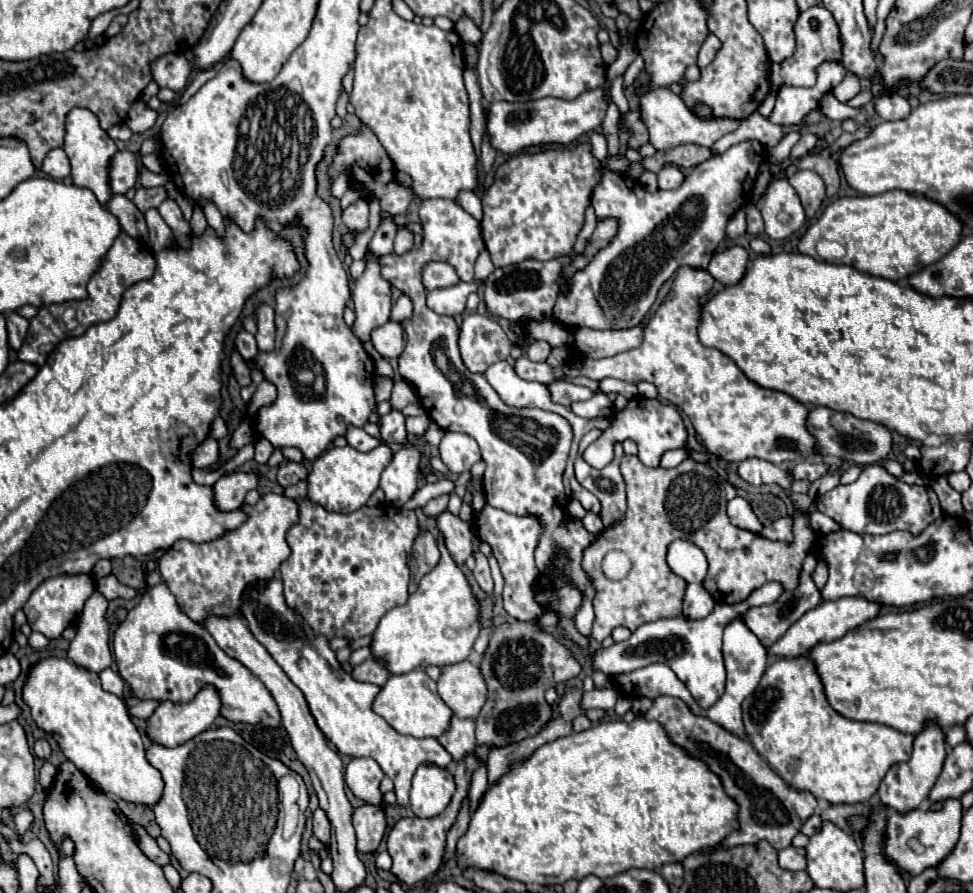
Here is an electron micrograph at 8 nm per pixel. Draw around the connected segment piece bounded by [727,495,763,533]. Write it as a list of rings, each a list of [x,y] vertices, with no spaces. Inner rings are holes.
[[[739,495],[727,503],[727,515],[735,527],[741,527],[753,533],[759,533],[763,529],[763,525],[757,521],[755,513],[751,511],[751,505]]]

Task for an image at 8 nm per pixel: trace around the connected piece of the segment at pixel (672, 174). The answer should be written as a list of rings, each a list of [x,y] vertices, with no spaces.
[[[665,165],[659,173],[657,173],[657,181],[659,181],[659,189],[675,189],[683,183],[683,173],[679,167],[675,165]]]

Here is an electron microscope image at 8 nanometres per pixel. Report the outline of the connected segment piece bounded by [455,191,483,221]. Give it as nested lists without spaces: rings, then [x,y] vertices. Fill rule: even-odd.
[[[459,191],[457,199],[455,199],[469,215],[473,215],[477,221],[481,221],[481,201],[479,201],[479,195],[473,193],[473,191]]]

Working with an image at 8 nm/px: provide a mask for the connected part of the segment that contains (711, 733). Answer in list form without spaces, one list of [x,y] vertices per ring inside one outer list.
[[[655,697],[651,709],[643,717],[647,721],[659,721],[675,745],[679,745],[687,755],[703,761],[719,777],[725,793],[739,805],[739,827],[721,841],[721,849],[733,849],[737,845],[751,845],[759,841],[767,841],[777,851],[785,849],[799,833],[803,821],[815,813],[819,803],[813,795],[787,787],[749,741],[723,729],[707,717],[693,715],[685,701],[679,701],[677,697]]]

